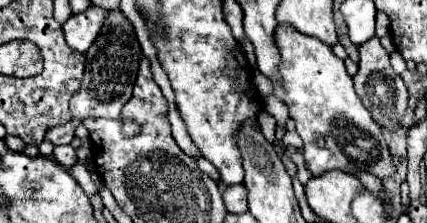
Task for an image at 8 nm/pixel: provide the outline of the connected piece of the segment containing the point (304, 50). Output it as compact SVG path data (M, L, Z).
M277 27L277 45L281 47L281 83L285 83L285 105L297 123L297 133L303 139L303 157L309 173L319 177L329 171L357 173L367 171L381 181L395 175L397 167L371 113L365 109L353 89L353 79L345 71L331 47L309 35L297 35L289 27Z

